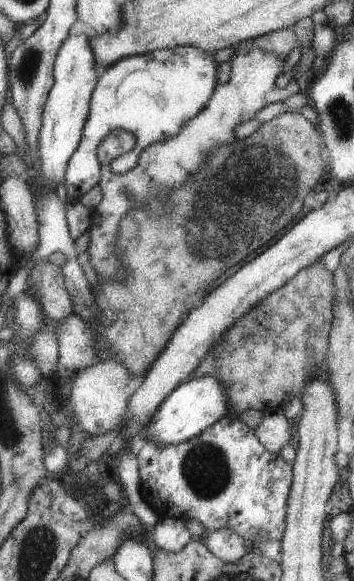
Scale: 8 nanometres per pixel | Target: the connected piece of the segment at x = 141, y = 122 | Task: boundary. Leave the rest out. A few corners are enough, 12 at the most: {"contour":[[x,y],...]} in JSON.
{"contour":[[179,46],[102,71],[69,202],[101,184],[101,146],[137,137],[112,164],[178,136],[219,85],[214,55]]}

